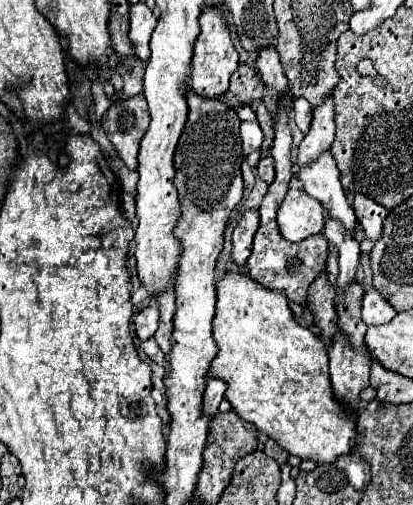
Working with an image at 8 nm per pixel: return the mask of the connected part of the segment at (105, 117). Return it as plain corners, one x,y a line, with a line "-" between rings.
142,94
122,102
118,100
102,114
102,128
130,170
138,168
140,140
146,134
148,124
150,114

